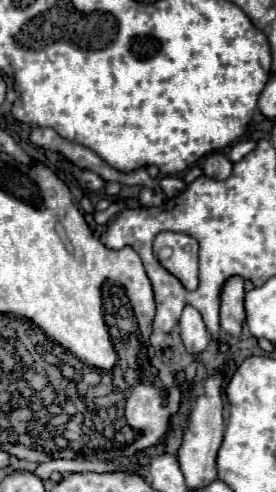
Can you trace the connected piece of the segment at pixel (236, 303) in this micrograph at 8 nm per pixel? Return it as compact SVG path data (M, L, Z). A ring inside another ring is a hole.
M234 276L224 284L222 306L220 306L220 326L230 336L240 336L244 314L244 280Z

